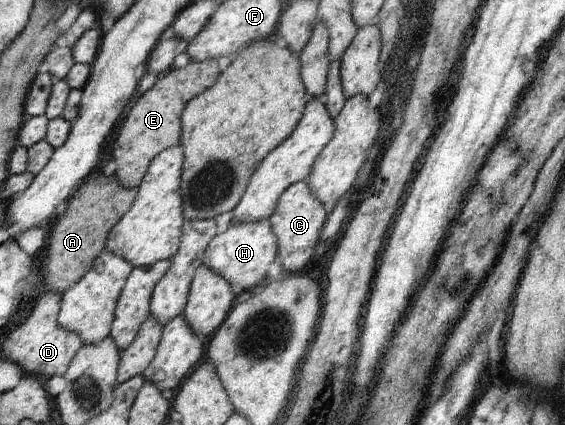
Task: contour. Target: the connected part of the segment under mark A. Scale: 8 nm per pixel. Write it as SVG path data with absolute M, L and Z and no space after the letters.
M93 174L91 182L80 184L69 198L65 213L55 218L50 230L49 253L41 268L47 290L63 295L93 268L106 249L112 228L132 209L138 194L138 188L124 187L116 175Z

